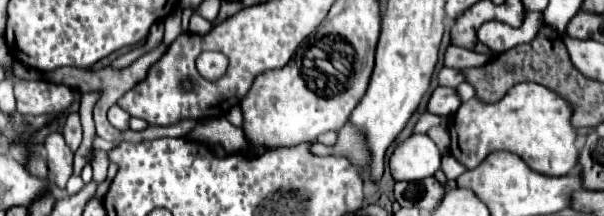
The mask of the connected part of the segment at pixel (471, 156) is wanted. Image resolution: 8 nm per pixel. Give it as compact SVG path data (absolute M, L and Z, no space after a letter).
M523 82L513 86L505 98L495 104L471 98L461 104L449 124L451 148L449 152L467 168L479 166L487 154L507 150L521 156L535 172L547 176L567 176L579 160L575 146L577 130L571 124L573 106L535 82Z

